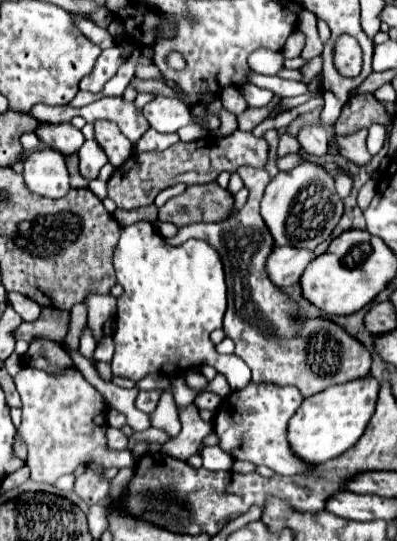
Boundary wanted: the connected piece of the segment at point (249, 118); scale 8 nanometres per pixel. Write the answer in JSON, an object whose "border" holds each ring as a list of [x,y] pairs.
{"border":[[[275,95],[266,107],[261,107],[261,109],[253,109],[253,107],[249,107],[247,111],[243,111],[243,113],[237,117],[239,129],[243,129],[243,131],[251,131],[257,123],[261,123],[261,121],[269,115],[269,111],[273,110],[280,100],[281,97]]]}

